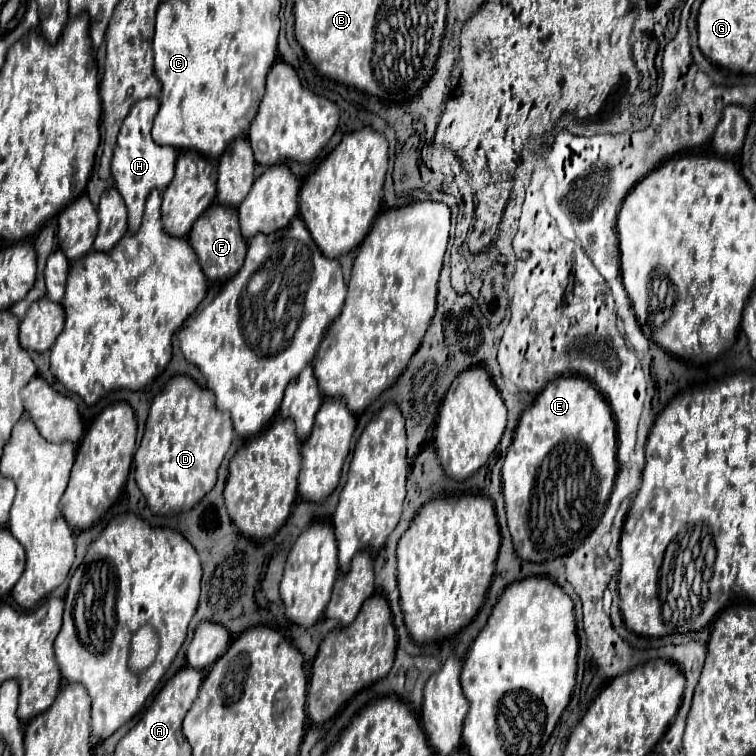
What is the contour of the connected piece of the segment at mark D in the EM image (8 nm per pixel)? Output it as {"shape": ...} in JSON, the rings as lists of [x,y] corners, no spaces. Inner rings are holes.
{"shape":[[[175,376],[155,396],[143,440],[135,452],[135,478],[147,506],[157,516],[191,510],[215,486],[217,470],[235,432],[227,412],[215,408],[215,398],[187,376]]]}

